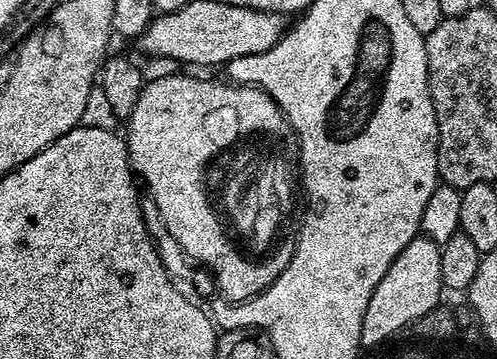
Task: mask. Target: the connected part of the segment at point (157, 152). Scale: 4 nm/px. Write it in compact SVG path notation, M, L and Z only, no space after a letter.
M179 71L164 75L164 79L145 82L136 107L132 107L125 122L124 140L130 154L130 168L141 180L142 177L146 180L150 188L148 195L156 203L172 239L180 243L187 257L197 261L198 256L197 264L212 270L213 284L225 300L247 301L267 289L288 267L294 244L286 241L270 259L256 265L244 261L219 239L198 241L198 217L205 218L212 205L211 195L204 193L201 184L202 164L219 146L238 141L238 134L254 129L260 135L264 130L279 129L283 115L263 89L222 81L209 81L206 77L193 77L190 71Z

